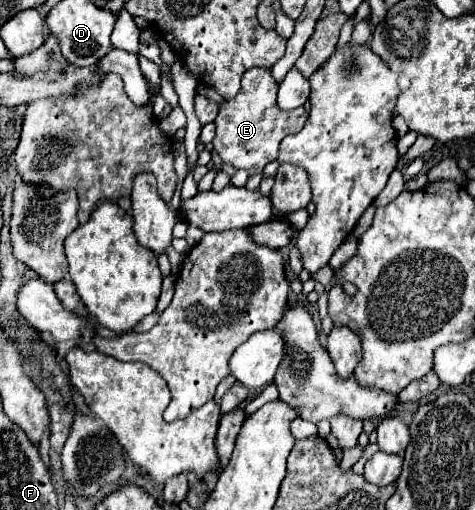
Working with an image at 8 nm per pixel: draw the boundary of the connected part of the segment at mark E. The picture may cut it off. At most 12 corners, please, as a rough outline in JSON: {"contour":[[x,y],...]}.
{"contour":[[269,68],[221,104],[215,152],[249,176],[277,158],[305,108],[277,106]]}

